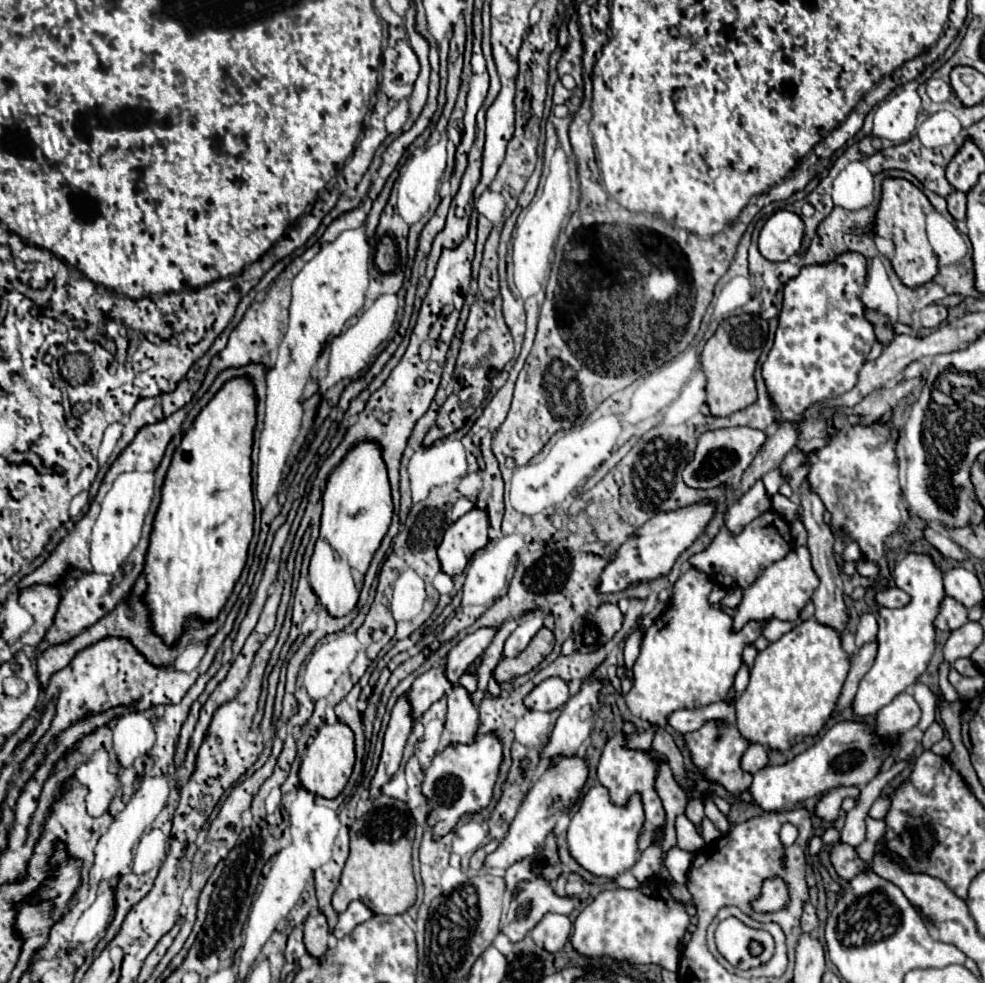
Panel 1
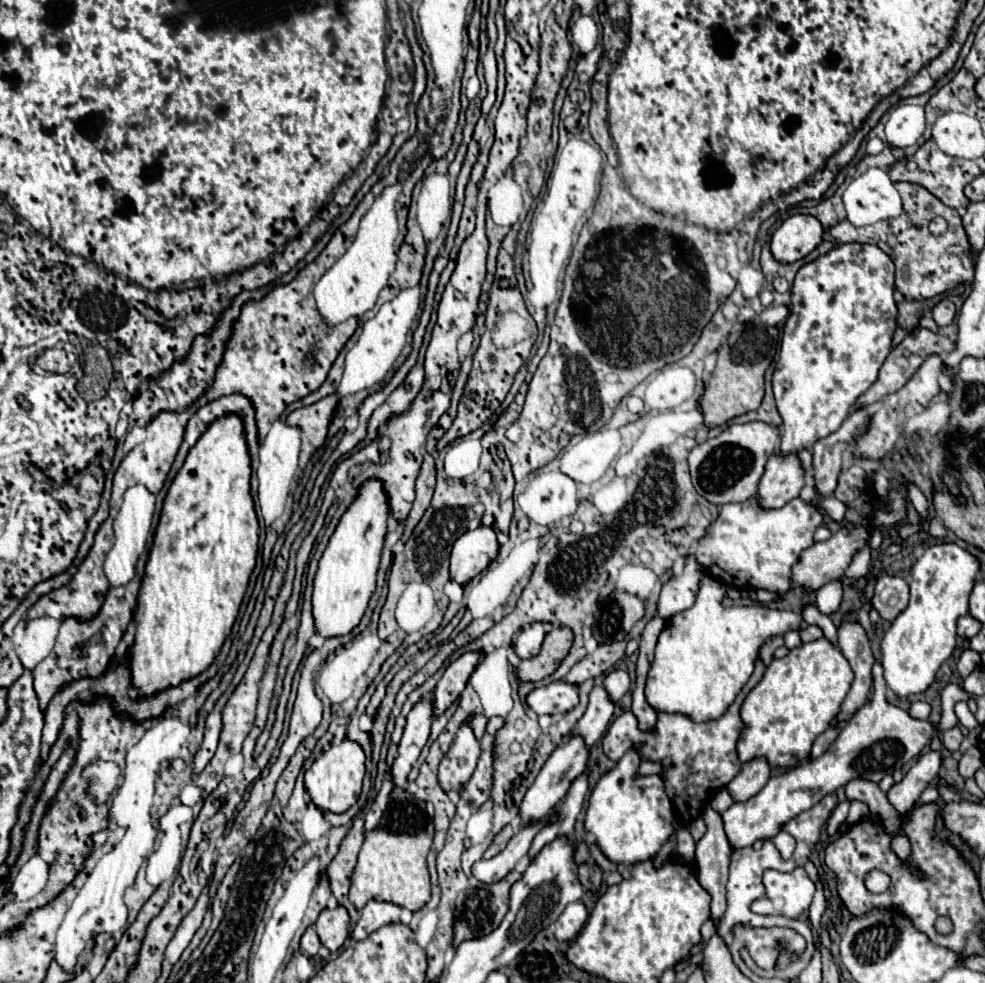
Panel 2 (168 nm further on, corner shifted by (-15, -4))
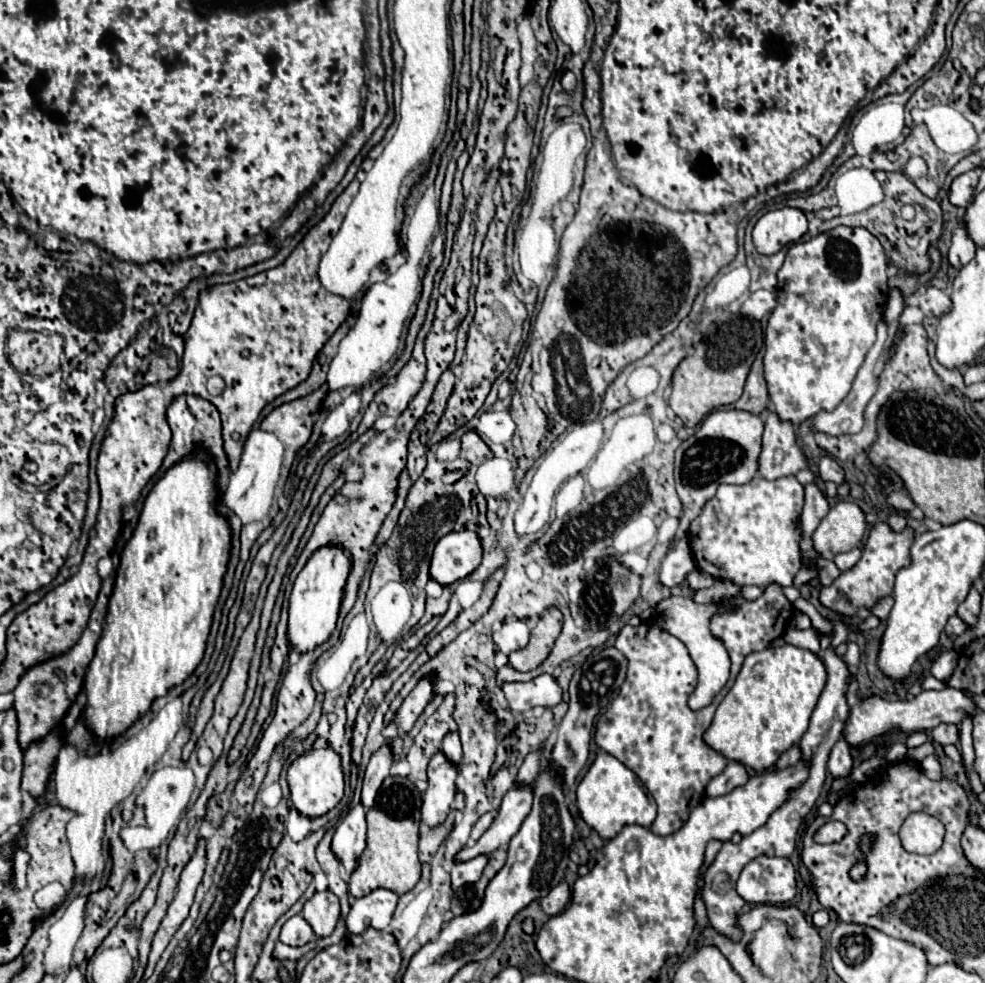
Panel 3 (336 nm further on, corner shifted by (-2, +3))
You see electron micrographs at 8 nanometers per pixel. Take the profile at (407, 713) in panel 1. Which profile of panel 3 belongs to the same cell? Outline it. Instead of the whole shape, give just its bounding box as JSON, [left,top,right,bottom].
[331,804,367,874]

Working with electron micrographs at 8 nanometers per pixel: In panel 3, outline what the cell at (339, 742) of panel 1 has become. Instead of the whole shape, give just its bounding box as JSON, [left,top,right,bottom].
[287,746,345,818]

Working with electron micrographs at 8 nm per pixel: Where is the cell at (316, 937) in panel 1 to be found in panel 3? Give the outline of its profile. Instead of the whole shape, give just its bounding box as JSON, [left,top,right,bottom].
[303,890,339,938]

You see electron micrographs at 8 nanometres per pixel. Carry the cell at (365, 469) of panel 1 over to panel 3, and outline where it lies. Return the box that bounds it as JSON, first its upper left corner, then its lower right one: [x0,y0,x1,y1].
[287,544,351,652]

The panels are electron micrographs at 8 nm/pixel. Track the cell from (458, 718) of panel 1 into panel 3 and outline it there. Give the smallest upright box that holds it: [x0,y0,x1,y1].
[423,752,457,826]

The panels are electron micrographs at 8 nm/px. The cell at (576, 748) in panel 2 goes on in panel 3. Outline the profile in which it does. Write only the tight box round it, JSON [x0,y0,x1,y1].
[455,784,533,862]

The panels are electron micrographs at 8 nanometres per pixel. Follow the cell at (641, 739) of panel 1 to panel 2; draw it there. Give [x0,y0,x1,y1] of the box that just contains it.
[586,749,674,863]

